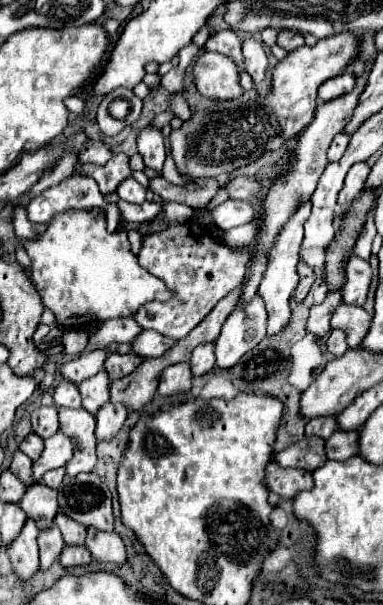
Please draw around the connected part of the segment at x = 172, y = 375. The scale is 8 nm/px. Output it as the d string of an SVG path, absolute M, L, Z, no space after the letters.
M188 362L168 366L160 376L158 394L160 396L178 396L192 388L192 372Z

